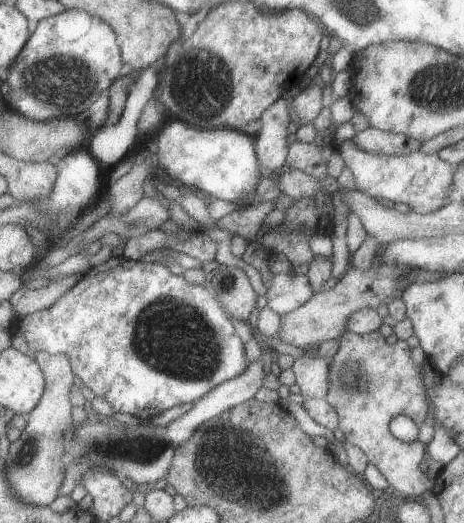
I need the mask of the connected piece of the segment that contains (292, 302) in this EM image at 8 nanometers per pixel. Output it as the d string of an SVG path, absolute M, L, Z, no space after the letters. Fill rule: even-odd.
M298 271L274 275L265 294L267 306L281 316L298 309L314 295L308 277Z

